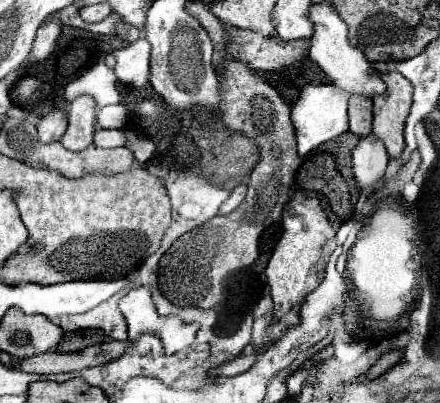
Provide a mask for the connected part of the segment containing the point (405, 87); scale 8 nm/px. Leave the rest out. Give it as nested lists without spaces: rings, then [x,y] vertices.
[[[399,72],[383,74],[383,82],[387,86],[387,92],[385,94],[377,94],[377,96],[371,98],[373,106],[375,106],[373,108],[373,134],[385,142],[387,154],[391,158],[397,158],[403,152],[403,146],[405,146],[405,142],[403,142],[403,126],[405,126],[405,118],[407,118],[409,108],[411,108],[413,86]]]

